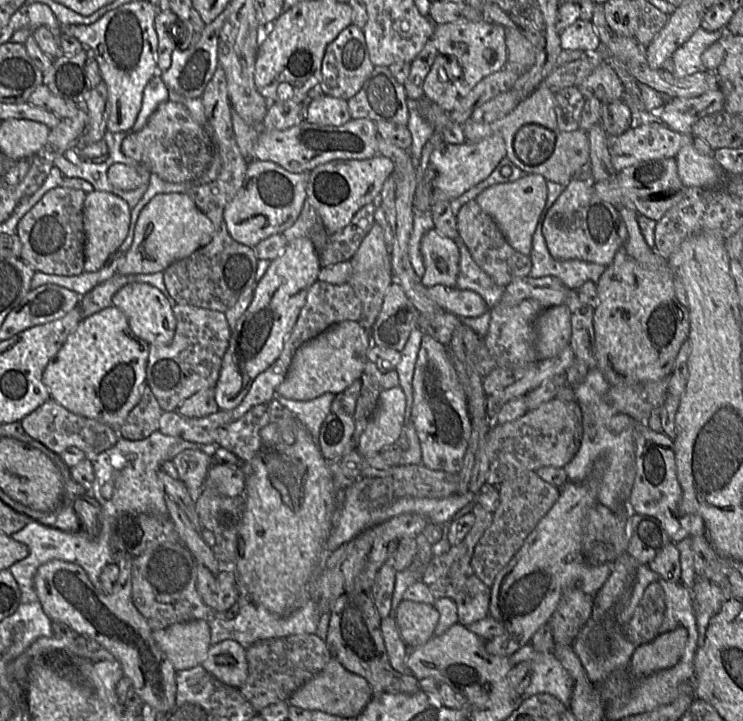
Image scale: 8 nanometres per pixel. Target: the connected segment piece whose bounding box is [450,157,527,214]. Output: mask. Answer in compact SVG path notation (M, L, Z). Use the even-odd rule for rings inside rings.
M505 157L500 161L500 163L487 178L485 178L484 180L464 192L462 195L451 201L450 204L453 213L456 214L465 203L475 199L477 195L486 188L495 184L516 181L519 178L525 176L525 174L527 173L523 172Z

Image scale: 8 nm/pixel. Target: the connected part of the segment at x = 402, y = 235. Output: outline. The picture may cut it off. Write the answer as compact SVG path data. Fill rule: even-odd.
M377 135L378 152L390 158L394 162L394 170L383 185L378 205L386 215L385 240L391 249L391 264L395 280L398 281L409 300L414 304L422 317L431 317L442 310L428 295L423 288L409 260L409 240L414 220L414 197L417 187L417 175L415 161L409 150L399 148Z

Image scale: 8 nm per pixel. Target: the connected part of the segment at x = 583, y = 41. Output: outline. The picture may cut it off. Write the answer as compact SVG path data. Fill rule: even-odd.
M580 18L560 33L560 46L562 50L582 50L592 54L602 47L591 21Z

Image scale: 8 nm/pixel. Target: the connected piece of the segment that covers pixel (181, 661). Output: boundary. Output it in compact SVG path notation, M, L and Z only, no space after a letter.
M205 620L176 623L153 631L152 636L176 671L201 665L211 647L210 626Z

